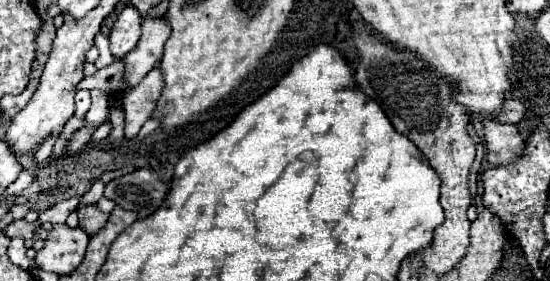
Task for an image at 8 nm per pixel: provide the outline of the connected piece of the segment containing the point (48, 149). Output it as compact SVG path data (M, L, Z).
M60 134L56 136L50 136L46 139L41 148L39 148L38 151L35 153L34 159L36 159L37 164L42 163L49 156L51 156L53 146L59 137Z

